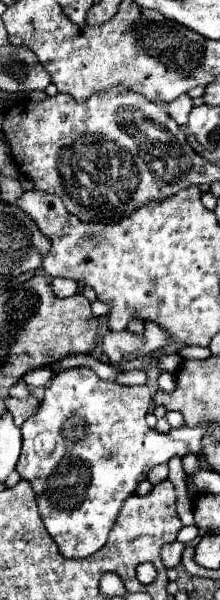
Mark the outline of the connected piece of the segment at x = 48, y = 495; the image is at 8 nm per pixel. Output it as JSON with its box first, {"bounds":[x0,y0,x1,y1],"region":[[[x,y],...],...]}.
{"bounds":[16,367,204,559],"region":[[[72,367],[58,371],[50,379],[44,399],[34,415],[22,425],[22,455],[16,471],[22,479],[32,483],[38,509],[48,533],[54,537],[60,553],[70,559],[82,559],[96,553],[108,539],[122,501],[132,495],[140,481],[146,479],[154,465],[168,463],[170,457],[184,457],[186,453],[200,453],[204,445],[204,427],[172,429],[168,435],[150,431],[146,427],[146,409],[150,405],[147,385],[127,386],[102,381],[90,367]]]}

